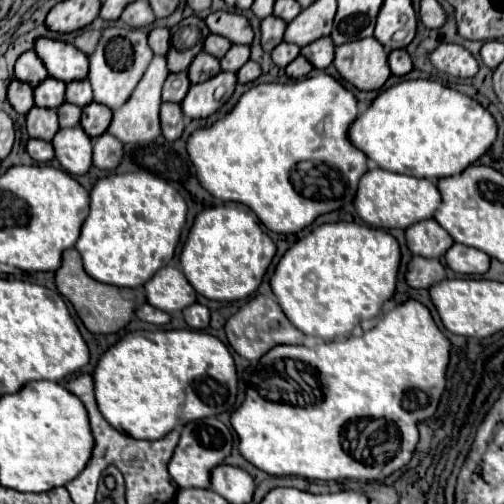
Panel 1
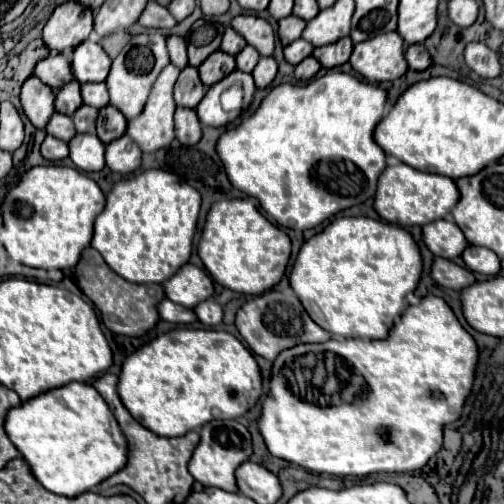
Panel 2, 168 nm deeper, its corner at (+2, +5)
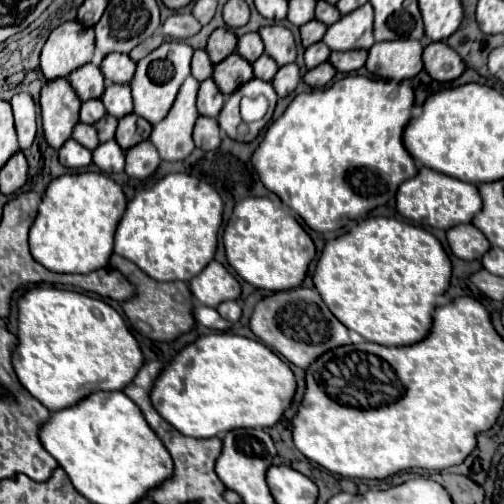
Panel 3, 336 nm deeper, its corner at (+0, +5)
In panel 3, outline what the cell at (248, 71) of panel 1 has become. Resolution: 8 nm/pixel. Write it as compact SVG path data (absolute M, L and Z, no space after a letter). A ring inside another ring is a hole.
M285 64L277 70L277 76L273 76L271 84L279 96L287 96L289 92L295 90L295 86L299 84L299 78L301 74L299 74L297 64Z

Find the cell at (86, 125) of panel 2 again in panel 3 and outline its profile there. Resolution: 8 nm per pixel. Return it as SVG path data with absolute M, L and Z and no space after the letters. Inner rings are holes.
M105 114L101 120L97 120L97 136L101 142L107 142L107 140L113 140L113 134L115 134L115 128L117 128L117 118L115 116L109 116Z

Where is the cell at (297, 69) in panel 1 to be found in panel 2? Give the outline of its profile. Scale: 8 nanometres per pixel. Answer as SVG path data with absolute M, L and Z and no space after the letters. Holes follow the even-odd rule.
M309 58L309 60L303 60L301 64L295 66L295 78L297 80L311 80L319 70L321 70L321 64L315 58Z

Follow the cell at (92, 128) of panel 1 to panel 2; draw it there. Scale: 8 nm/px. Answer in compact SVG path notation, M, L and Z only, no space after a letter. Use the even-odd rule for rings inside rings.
M115 106L101 108L99 120L97 120L97 136L103 144L109 144L121 138L125 130L127 130L127 118Z

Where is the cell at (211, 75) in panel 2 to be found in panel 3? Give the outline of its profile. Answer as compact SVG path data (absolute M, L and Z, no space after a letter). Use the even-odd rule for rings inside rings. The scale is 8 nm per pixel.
M235 52L213 66L213 80L225 96L229 96L239 84L247 82L249 78L253 78L251 64Z

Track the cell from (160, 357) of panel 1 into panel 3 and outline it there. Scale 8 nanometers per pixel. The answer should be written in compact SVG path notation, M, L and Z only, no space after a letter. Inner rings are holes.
M211 332L183 346L153 382L151 404L183 436L211 438L233 428L269 428L291 404L295 378L289 364L257 340Z

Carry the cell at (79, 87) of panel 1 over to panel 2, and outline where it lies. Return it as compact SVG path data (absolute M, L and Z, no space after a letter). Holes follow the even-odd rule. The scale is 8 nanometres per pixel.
M83 84L81 86L81 96L83 102L93 106L93 108L105 108L109 106L109 92L107 92L107 84Z

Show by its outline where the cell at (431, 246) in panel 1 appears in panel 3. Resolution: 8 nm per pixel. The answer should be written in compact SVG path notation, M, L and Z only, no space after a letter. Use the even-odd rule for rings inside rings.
M459 224L445 232L451 252L461 260L481 258L489 250L487 238L473 224Z

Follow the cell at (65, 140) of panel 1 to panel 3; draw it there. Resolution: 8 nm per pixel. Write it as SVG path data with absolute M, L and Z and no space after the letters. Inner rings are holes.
M109 140L109 144L99 144L95 150L91 150L91 156L93 164L107 174L117 174L123 170L125 156L115 140Z

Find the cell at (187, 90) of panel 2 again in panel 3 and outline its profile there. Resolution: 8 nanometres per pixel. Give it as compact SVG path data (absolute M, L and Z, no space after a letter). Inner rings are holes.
M203 80L199 82L199 92L197 92L197 110L201 116L209 116L209 118L217 118L217 112L221 110L225 102L225 96L219 92L219 88L215 86L215 82Z

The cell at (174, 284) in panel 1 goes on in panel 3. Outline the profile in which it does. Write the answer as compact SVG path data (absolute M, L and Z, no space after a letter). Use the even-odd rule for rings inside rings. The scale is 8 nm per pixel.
M209 262L207 268L189 282L189 290L197 302L215 308L225 300L235 300L241 286L223 264Z

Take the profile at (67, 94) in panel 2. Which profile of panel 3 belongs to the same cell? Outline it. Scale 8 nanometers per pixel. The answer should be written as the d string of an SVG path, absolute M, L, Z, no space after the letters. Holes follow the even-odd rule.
M87 100L79 108L79 120L81 122L87 122L87 124L97 122L103 114L105 114L105 108L103 108L101 100Z

